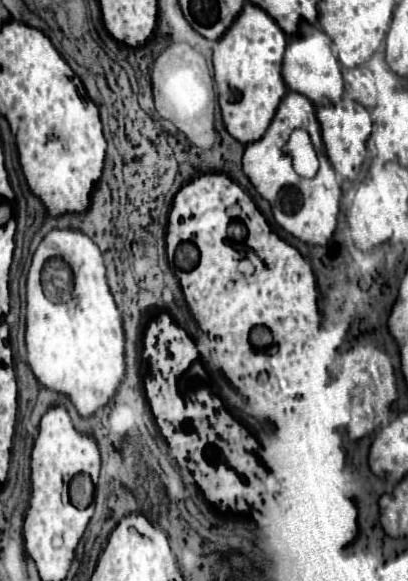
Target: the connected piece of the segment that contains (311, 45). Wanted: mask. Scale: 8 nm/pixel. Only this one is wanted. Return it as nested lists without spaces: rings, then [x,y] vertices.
[[[308,21],[300,23],[298,35],[294,39],[290,39],[290,43],[286,47],[284,61],[282,61],[282,77],[290,91],[304,93],[304,97],[308,97],[316,107],[338,101],[344,93],[340,63],[330,49],[328,35]]]

